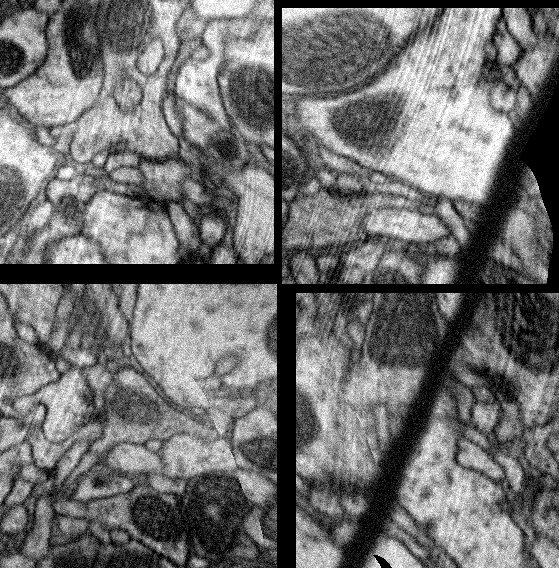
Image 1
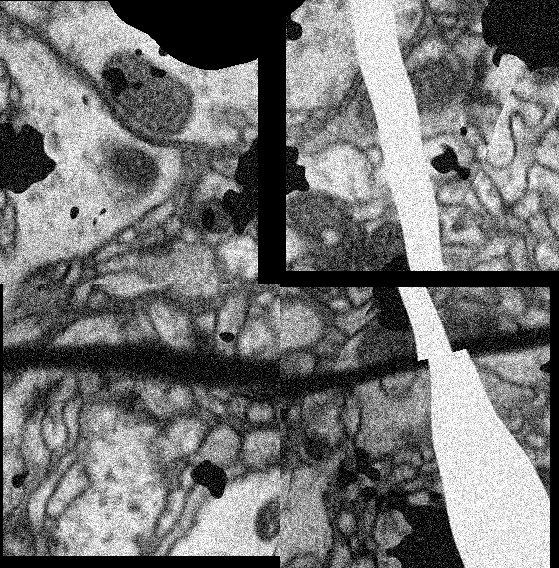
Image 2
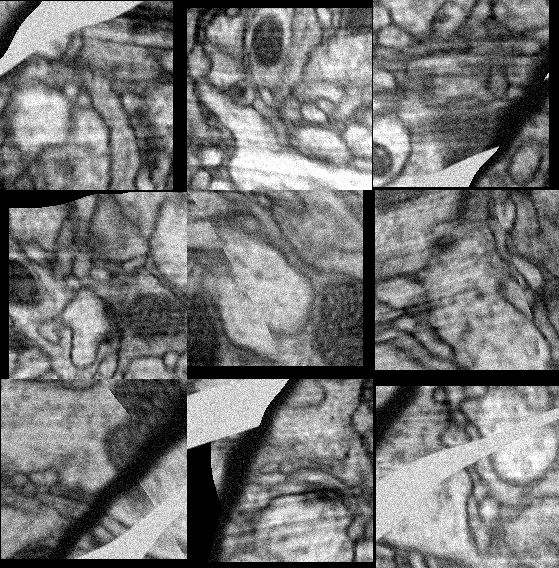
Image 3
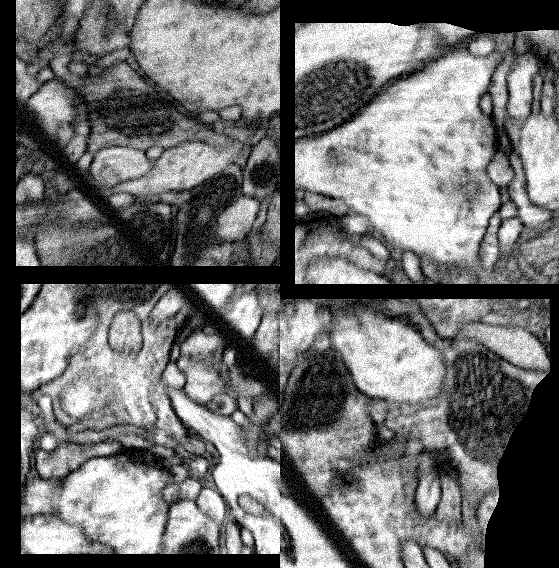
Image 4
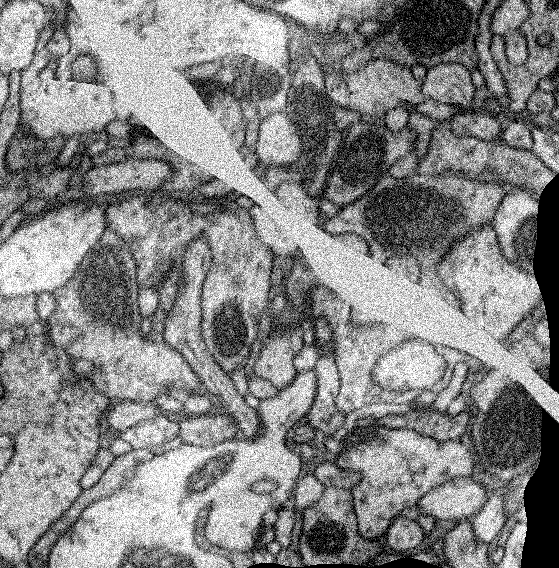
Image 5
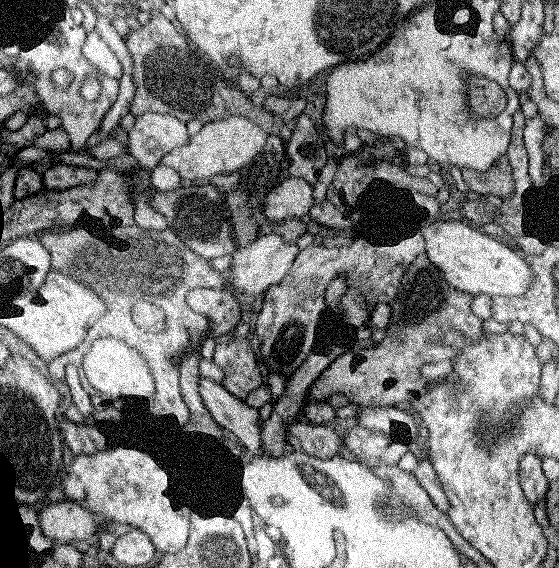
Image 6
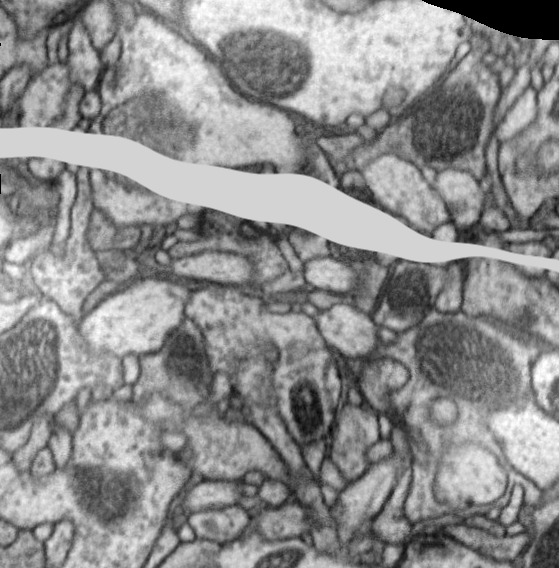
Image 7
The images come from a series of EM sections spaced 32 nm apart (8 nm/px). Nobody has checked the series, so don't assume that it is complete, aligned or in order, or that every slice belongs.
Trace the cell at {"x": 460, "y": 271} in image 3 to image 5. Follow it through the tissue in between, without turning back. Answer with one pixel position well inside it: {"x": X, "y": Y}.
{"x": 50, "y": 411}

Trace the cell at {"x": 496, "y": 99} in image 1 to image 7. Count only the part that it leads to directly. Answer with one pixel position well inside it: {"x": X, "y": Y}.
{"x": 88, "y": 107}

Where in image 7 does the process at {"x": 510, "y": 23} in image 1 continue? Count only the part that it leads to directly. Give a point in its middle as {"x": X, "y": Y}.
{"x": 82, "y": 59}

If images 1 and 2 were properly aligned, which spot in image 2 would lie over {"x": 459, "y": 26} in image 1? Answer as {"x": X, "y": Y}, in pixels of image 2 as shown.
{"x": 38, "y": 67}

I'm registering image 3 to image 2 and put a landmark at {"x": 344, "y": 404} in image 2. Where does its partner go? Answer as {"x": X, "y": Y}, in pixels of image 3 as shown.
{"x": 368, "y": 408}

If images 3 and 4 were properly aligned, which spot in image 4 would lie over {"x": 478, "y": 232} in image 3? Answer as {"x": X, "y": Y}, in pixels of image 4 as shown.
{"x": 388, "y": 481}

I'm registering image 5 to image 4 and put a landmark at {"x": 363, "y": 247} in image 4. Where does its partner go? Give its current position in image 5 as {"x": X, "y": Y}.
{"x": 113, "y": 147}

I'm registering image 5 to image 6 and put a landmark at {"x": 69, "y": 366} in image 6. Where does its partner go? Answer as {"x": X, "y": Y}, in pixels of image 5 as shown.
{"x": 463, "y": 364}

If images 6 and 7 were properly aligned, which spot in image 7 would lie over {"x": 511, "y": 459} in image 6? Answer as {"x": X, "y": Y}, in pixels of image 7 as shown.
{"x": 85, "y": 525}

